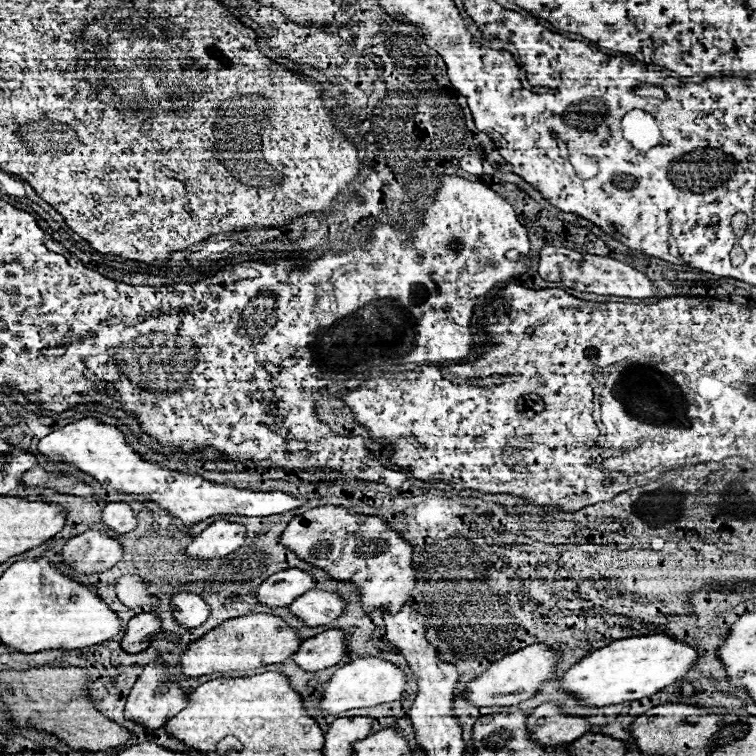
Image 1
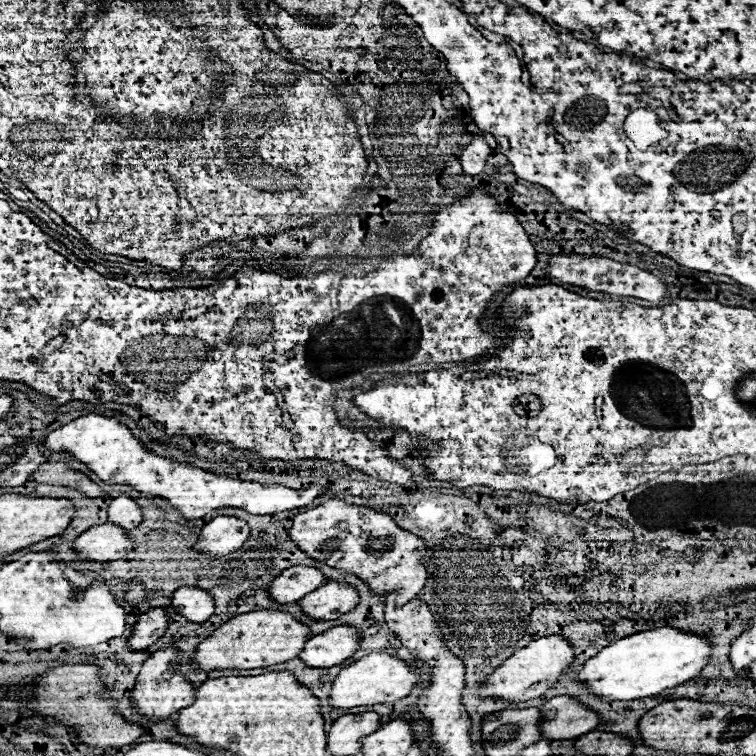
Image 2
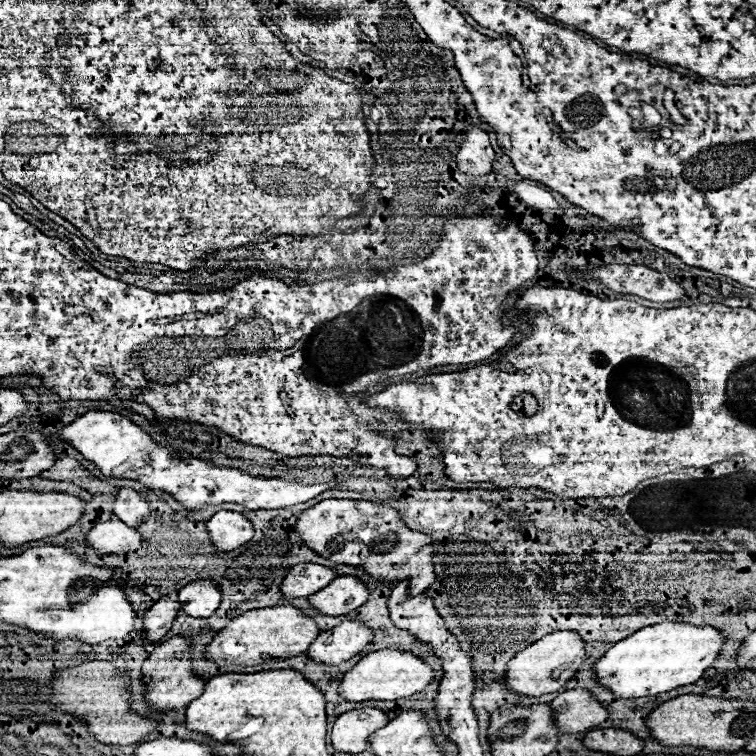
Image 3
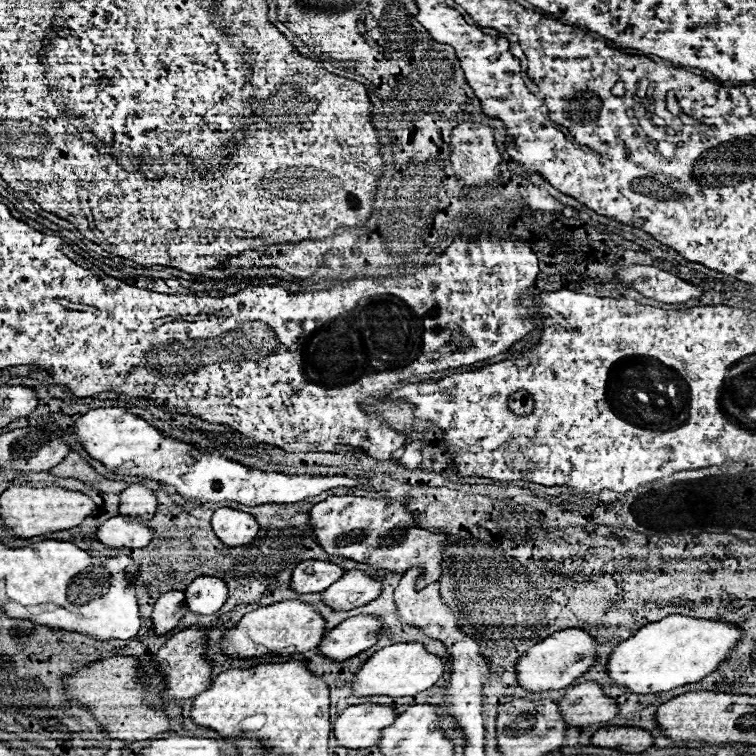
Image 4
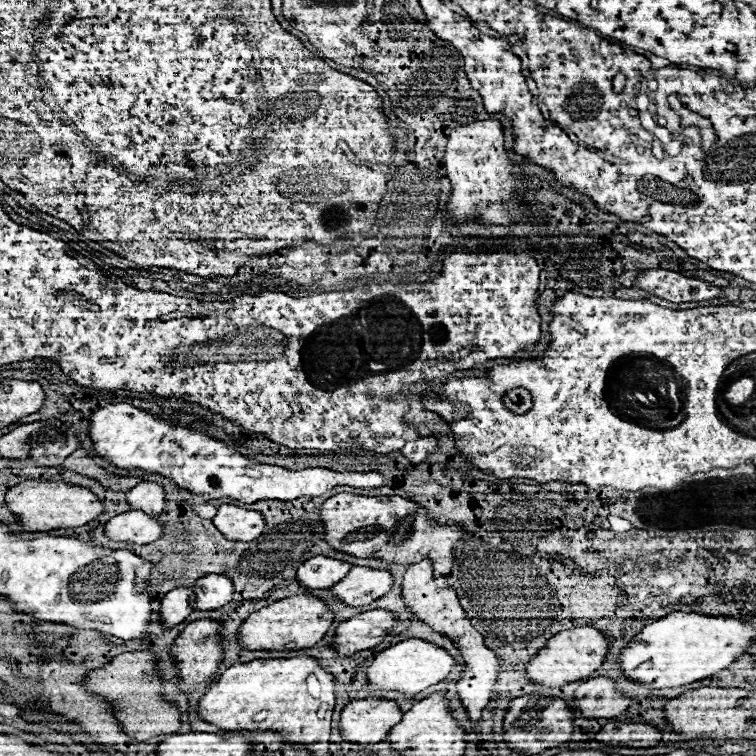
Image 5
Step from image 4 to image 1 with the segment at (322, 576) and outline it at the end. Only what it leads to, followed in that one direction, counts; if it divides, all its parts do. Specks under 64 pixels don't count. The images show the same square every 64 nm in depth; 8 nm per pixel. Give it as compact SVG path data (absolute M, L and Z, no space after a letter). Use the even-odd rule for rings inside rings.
M288 568L272 574L258 588L258 598L262 604L268 604L270 608L280 608L280 606L292 604L292 600L312 590L314 586L316 586L316 580L310 572L300 568Z

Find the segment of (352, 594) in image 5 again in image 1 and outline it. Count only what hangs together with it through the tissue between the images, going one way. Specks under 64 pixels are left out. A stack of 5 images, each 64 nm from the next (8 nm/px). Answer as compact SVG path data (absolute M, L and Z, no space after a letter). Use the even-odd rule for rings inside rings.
M310 590L290 604L290 612L302 618L306 626L324 626L336 620L346 606L348 600L336 592Z

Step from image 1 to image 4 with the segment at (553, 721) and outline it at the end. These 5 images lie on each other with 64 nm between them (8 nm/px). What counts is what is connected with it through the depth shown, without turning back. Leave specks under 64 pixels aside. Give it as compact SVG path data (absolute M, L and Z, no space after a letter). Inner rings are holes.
M596 682L572 686L558 702L558 706L568 726L588 726L596 722L606 722L614 718L620 710L616 700L606 696L604 688Z

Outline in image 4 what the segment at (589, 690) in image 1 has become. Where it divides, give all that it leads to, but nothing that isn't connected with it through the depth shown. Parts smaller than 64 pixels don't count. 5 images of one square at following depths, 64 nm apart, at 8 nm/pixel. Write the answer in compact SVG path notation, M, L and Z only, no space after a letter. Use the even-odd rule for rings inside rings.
M670 614L658 622L642 626L632 638L618 644L618 648L612 652L608 662L608 674L618 686L626 686L630 692L636 694L654 694L654 692L668 692L684 684L700 682L704 676L716 672L716 668L728 658L730 650L742 640L742 630L736 628L736 624L726 620L702 620L702 618L690 618L682 614Z

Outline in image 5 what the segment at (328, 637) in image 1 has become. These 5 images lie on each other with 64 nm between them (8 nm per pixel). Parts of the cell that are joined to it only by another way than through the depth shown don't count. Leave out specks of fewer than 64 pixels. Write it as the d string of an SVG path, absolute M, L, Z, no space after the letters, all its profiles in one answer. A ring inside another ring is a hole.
M382 608L368 610L362 614L356 614L350 620L340 622L340 626L336 628L332 646L340 654L352 654L364 648L374 648L376 644L384 642L388 632L398 624L400 620L390 610L382 610Z

